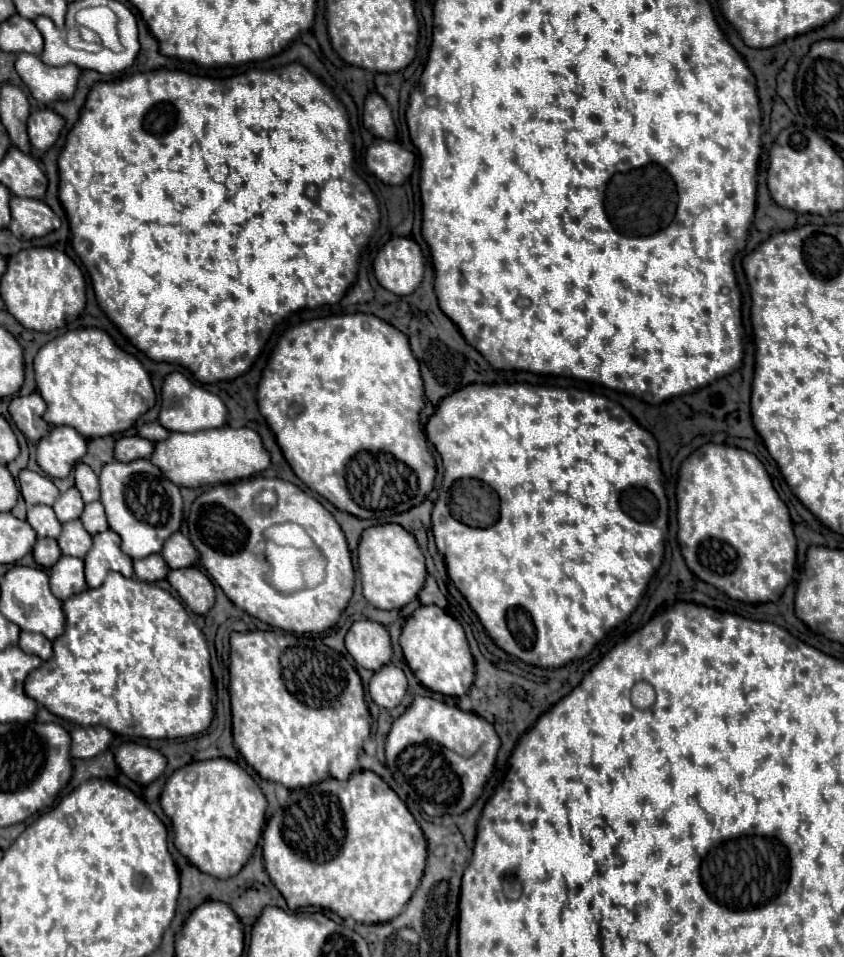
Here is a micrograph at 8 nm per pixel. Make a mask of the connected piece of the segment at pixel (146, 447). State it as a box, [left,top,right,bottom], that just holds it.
[114,437,154,461]

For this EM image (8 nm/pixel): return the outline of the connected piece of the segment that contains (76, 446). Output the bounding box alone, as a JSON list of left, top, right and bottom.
[36,427,86,477]

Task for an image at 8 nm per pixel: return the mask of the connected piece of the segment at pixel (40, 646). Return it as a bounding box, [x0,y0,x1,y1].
[18,631,52,661]

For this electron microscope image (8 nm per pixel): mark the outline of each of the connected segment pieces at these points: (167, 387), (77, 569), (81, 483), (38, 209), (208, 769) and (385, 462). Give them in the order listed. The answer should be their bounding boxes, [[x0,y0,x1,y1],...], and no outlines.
[[160,371,226,433],[50,555,86,599],[74,463,100,503],[10,195,60,239],[160,759,268,879],[258,313,436,519]]

